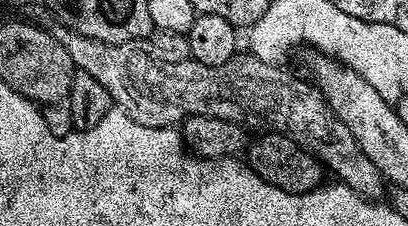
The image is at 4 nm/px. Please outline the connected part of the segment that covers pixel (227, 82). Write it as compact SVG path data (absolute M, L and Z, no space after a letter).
M66 27L56 28L54 34L65 51L69 51L76 70L93 75L93 79L109 91L112 102L145 127L165 129L178 126L188 117L205 115L252 130L255 128L255 131L286 133L324 162L330 172L332 169L342 184L366 201L379 201L384 196L385 179L381 171L377 171L369 155L357 147L357 139L353 139L349 127L337 119L323 92L310 80L290 77L285 70L279 69L283 67L278 64L270 65L253 55L236 55L221 67L205 67L205 63L193 60L165 63L137 41L114 45L89 39Z

